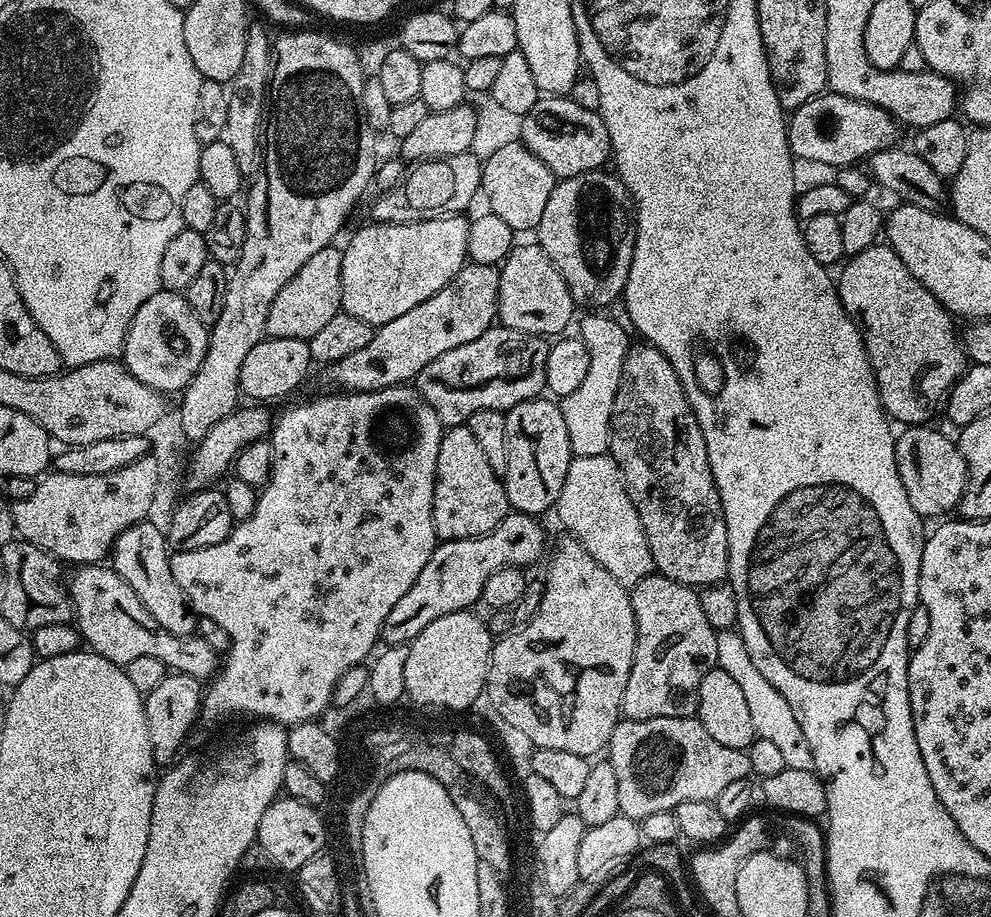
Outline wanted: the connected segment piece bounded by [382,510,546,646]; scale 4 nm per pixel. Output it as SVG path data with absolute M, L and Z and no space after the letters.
M512 510L499 526L484 536L437 543L430 554L430 562L426 562L426 566L422 566L422 574L414 578L414 586L410 586L410 590L406 590L406 594L402 594L400 601L394 605L394 610L386 614L383 643L411 644L415 636L422 634L422 630L434 622L434 618L471 609L472 603L480 600L490 574L503 568L520 568L524 564L536 564L540 559L543 561L546 548L544 552L544 528L540 522L537 517Z

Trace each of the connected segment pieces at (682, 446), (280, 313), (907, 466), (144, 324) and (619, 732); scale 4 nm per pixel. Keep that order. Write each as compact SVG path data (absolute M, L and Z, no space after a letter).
M647 342L633 343L626 354L626 362L622 362L622 378L618 381L618 394L614 394L614 410L610 418L610 442L608 452L616 460L624 475L625 485L628 487L630 501L641 519L642 530L649 542L650 554L653 555L655 571L659 575L670 578L679 584L687 584L697 590L708 587L709 584L723 584L728 578L728 531L726 518L722 510L722 502L718 494L718 486L714 482L714 474L710 470L710 458L706 454L706 438L702 438L702 426L698 426L698 418L690 406L684 393L682 382L670 366L670 362L654 345Z
M329 246L318 250L318 254L313 254L310 259L278 290L278 295L274 297L274 302L270 302L270 314L266 314L266 333L271 338L298 338L299 340L309 340L334 314L338 314L342 309L340 298L342 290L342 258L343 251L339 247Z
M908 426L896 436L896 465L902 486L906 486L906 498L910 498L910 506L914 506L916 513L922 518L944 518L951 508L953 511L959 505L966 490L968 464L962 458L959 443L932 427Z
M178 292L154 293L136 308L128 321L128 337L122 342L122 363L125 368L155 392L179 393L194 378L206 354L209 329L190 310L187 299Z
M683 716L682 718L650 718L649 720L621 719L614 726L614 734L606 749L606 760L612 764L618 780L618 806L623 815L637 822L645 820L658 810L675 810L682 802L699 800L715 801L730 782L747 780L753 775L750 758L743 748L722 746L714 742L710 734L700 725L699 719Z

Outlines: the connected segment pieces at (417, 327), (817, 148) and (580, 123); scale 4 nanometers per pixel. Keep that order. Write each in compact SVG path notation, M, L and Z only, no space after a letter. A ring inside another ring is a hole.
M465 263L458 270L458 274L438 294L426 298L414 310L406 310L394 322L386 322L379 325L373 331L370 343L363 350L342 358L342 362L334 362L323 369L324 376L336 383L337 389L346 392L377 392L383 388L392 388L395 384L408 384L415 381L416 376L422 370L422 366L430 366L434 358L446 354L446 350L454 350L454 346L466 346L466 342L474 342L488 328L493 327L497 319L496 302L498 300L498 282L500 281L500 269L495 264Z
M825 91L798 106L787 117L788 145L797 161L813 160L816 164L829 164L832 170L859 165L869 156L891 148L897 143L896 121L889 112L837 92Z
M541 95L527 114L519 121L519 139L552 171L553 176L565 180L583 172L594 172L609 163L612 154L610 134L599 111L583 108L568 96Z

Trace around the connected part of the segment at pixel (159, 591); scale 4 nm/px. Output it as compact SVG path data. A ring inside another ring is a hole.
M141 522L122 530L122 534L113 544L110 553L111 567L138 594L138 602L150 610L151 616L162 625L165 630L175 636L190 636L197 631L197 615L192 611L186 594L174 582L174 574L170 570L172 561L170 549L166 543L165 533L153 522Z

